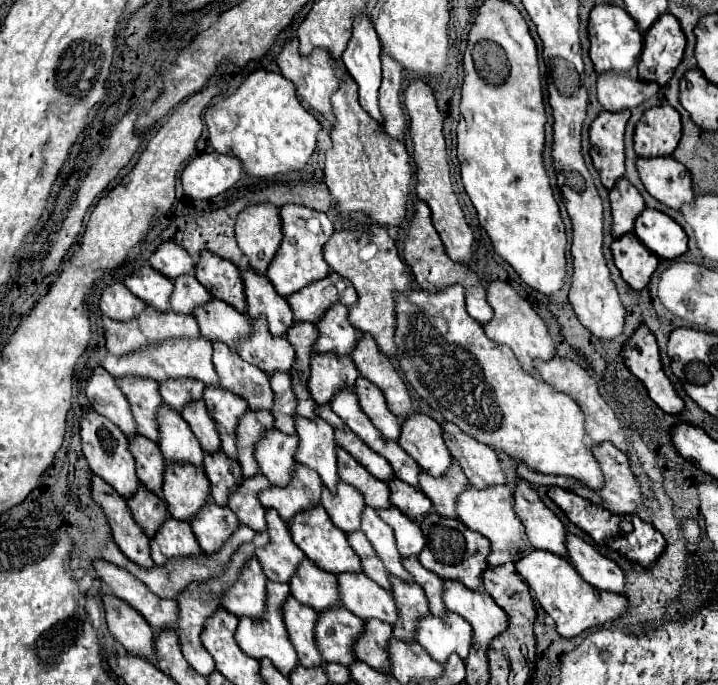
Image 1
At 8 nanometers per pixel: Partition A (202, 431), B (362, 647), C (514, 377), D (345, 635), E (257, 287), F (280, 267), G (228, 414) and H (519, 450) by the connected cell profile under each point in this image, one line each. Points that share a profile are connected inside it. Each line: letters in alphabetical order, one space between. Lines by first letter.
A
B
C H
D
E
F
G

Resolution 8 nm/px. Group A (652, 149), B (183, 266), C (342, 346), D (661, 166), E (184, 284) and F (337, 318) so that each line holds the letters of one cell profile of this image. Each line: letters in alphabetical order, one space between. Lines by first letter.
A
B
C F
D
E

